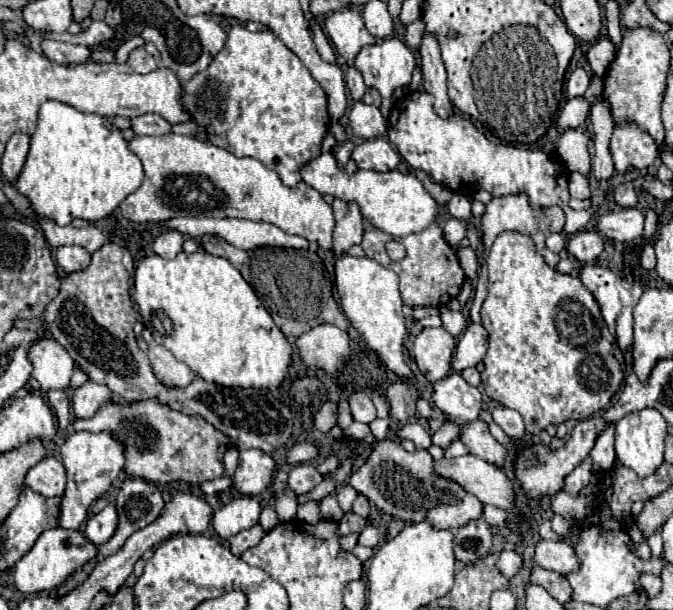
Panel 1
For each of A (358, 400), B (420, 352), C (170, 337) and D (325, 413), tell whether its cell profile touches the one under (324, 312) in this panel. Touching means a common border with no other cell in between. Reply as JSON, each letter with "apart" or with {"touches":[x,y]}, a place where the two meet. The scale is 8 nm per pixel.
{"A":"apart","B":"apart","C":{"touches":[250,286]},"D":"apart"}

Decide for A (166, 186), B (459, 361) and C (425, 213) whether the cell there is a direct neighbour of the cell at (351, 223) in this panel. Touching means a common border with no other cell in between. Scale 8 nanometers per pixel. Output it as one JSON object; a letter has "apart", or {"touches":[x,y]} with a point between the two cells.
{"A":{"touches":[333,226]},"B":"apart","C":{"touches":[355,205]}}

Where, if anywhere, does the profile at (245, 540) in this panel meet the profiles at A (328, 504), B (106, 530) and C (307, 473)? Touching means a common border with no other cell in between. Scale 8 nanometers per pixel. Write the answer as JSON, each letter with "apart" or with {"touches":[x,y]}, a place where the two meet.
{"A":"apart","B":"apart","C":"apart"}

